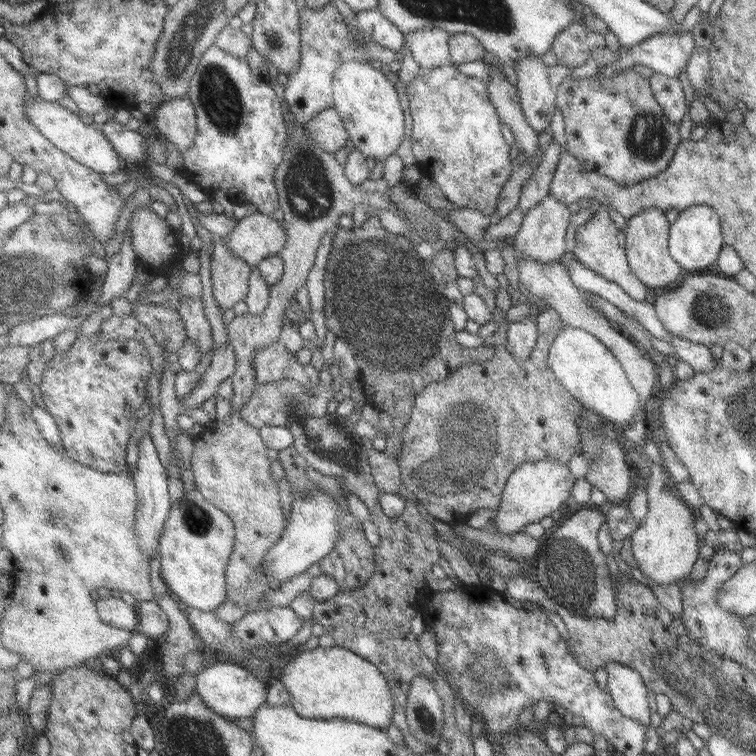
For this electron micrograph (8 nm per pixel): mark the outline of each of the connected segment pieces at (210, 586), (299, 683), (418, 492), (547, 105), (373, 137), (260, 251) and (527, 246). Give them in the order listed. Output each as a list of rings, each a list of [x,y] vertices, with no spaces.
[[[193,488],[191,491],[187,491],[181,501],[177,505],[173,505],[171,514],[165,522],[165,531],[160,539],[160,562],[161,562],[161,577],[165,582],[167,588],[170,590],[172,595],[181,602],[183,605],[191,606],[197,608],[201,611],[214,611],[225,604],[227,601],[227,565],[229,565],[231,554],[233,553],[234,546],[236,544],[236,529],[234,519],[230,517],[225,511],[221,510],[218,506],[215,506],[213,503],[210,503],[203,497],[201,493],[196,488]]]
[[[337,645],[314,649],[299,648],[284,666],[280,679],[291,693],[291,706],[303,718],[331,720],[343,718],[367,723],[386,731],[393,725],[395,705],[386,675],[362,656]]]
[[[549,308],[537,316],[536,344],[524,361],[519,361],[506,347],[494,347],[493,357],[482,363],[458,368],[445,380],[427,386],[415,401],[411,417],[403,429],[403,448],[398,461],[407,489],[435,519],[451,525],[463,524],[467,516],[479,508],[497,510],[507,478],[525,461],[551,459],[567,464],[581,450],[575,418],[583,414],[579,405],[555,382],[547,366],[549,345],[564,328],[558,315]]]
[[[527,57],[517,61],[513,70],[517,77],[516,95],[527,124],[536,132],[548,131],[549,120],[556,108],[556,88],[549,84],[547,66],[540,58]]]
[[[352,60],[338,68],[334,80],[334,108],[342,115],[355,148],[369,158],[383,162],[397,152],[405,138],[405,114],[397,88],[393,80],[389,82],[369,61]]]
[[[255,212],[238,222],[224,240],[231,255],[253,268],[267,258],[278,255],[287,244],[287,232],[282,221]]]
[[[551,196],[543,197],[531,206],[523,216],[520,228],[512,237],[517,257],[524,257],[540,264],[550,264],[561,260],[565,250],[565,228],[571,222],[571,215],[565,203],[557,202]]]

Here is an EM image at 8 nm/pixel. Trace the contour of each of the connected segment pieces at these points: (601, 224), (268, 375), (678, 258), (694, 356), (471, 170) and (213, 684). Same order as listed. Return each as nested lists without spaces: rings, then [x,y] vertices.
[[[589,220],[583,225],[577,225],[574,230],[575,247],[572,250],[572,258],[584,268],[602,277],[608,282],[613,282],[621,288],[632,300],[644,301],[647,288],[630,272],[628,268],[623,231],[605,220]]]
[[[281,341],[261,348],[255,358],[253,367],[257,382],[260,384],[271,384],[285,378],[295,379],[308,388],[319,385],[319,371],[313,366],[303,365],[296,353],[287,350]]]
[[[689,206],[678,212],[668,228],[668,256],[687,272],[703,270],[713,265],[723,247],[719,216],[709,206]]]
[[[670,334],[670,345],[673,347],[672,360],[681,360],[687,366],[691,366],[691,370],[697,372],[709,372],[717,363],[711,357],[709,348],[703,344],[693,344],[691,342],[676,338]]]
[[[454,63],[435,69],[420,69],[413,78],[411,86],[406,87],[406,95],[412,118],[411,147],[415,164],[423,174],[431,176],[443,195],[457,207],[478,210],[483,215],[490,215],[498,204],[499,193],[511,174],[509,146],[499,134],[499,122],[491,105],[489,93],[485,93],[485,83],[477,77],[469,77],[459,72]]]
[[[228,659],[211,660],[196,676],[196,692],[205,704],[217,714],[227,718],[251,719],[266,704],[268,688],[255,673],[232,664]]]

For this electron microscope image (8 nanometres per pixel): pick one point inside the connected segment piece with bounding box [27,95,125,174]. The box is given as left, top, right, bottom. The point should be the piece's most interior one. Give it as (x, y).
(87, 143)

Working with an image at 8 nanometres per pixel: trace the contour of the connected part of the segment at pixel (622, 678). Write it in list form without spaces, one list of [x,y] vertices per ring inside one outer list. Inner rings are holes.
[[[617,662],[603,666],[606,672],[606,691],[611,695],[613,706],[625,718],[650,726],[647,687],[638,672]]]

